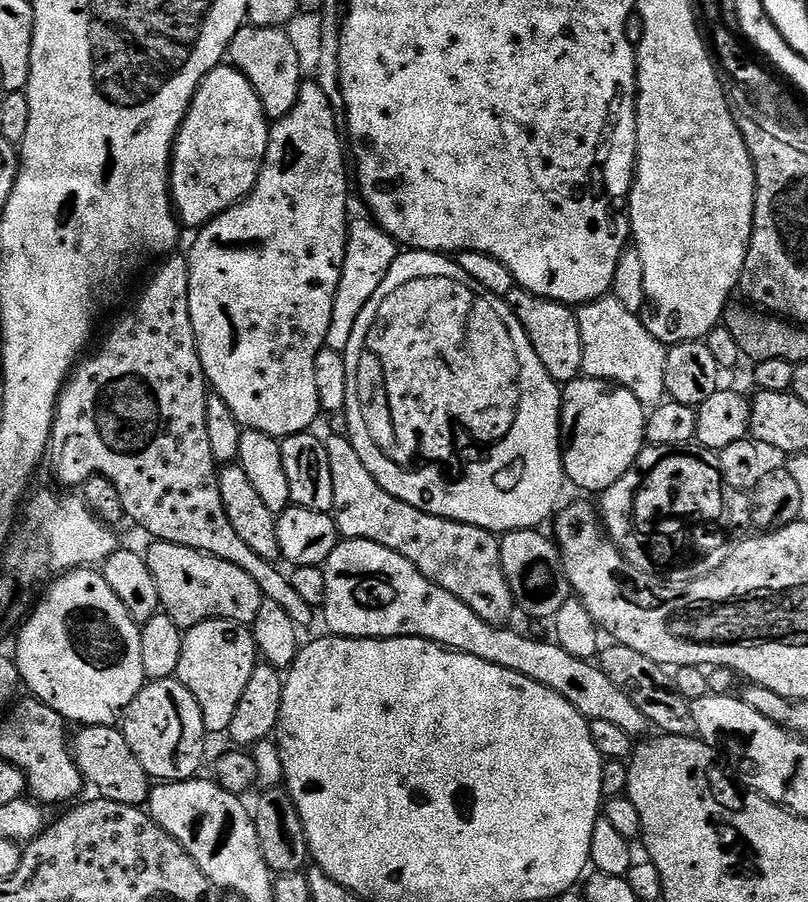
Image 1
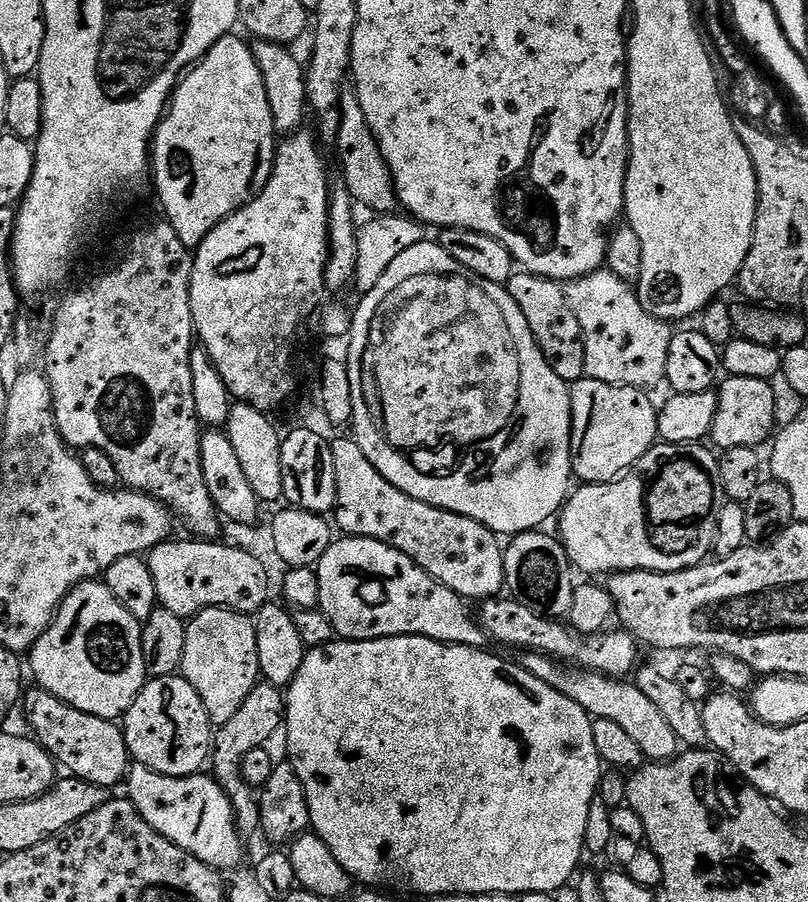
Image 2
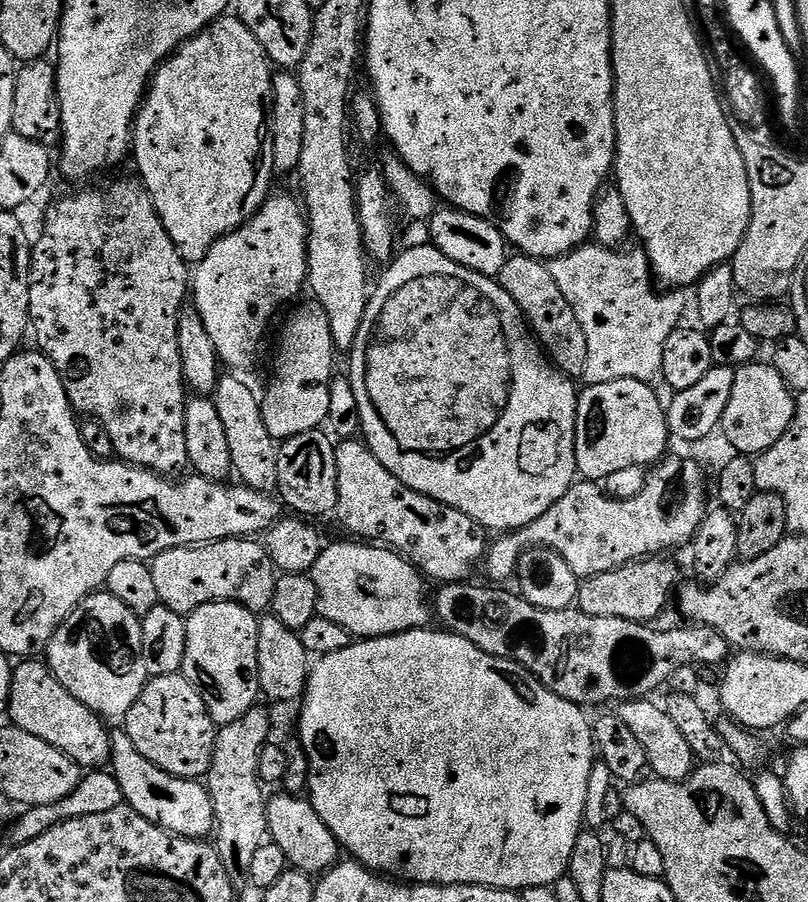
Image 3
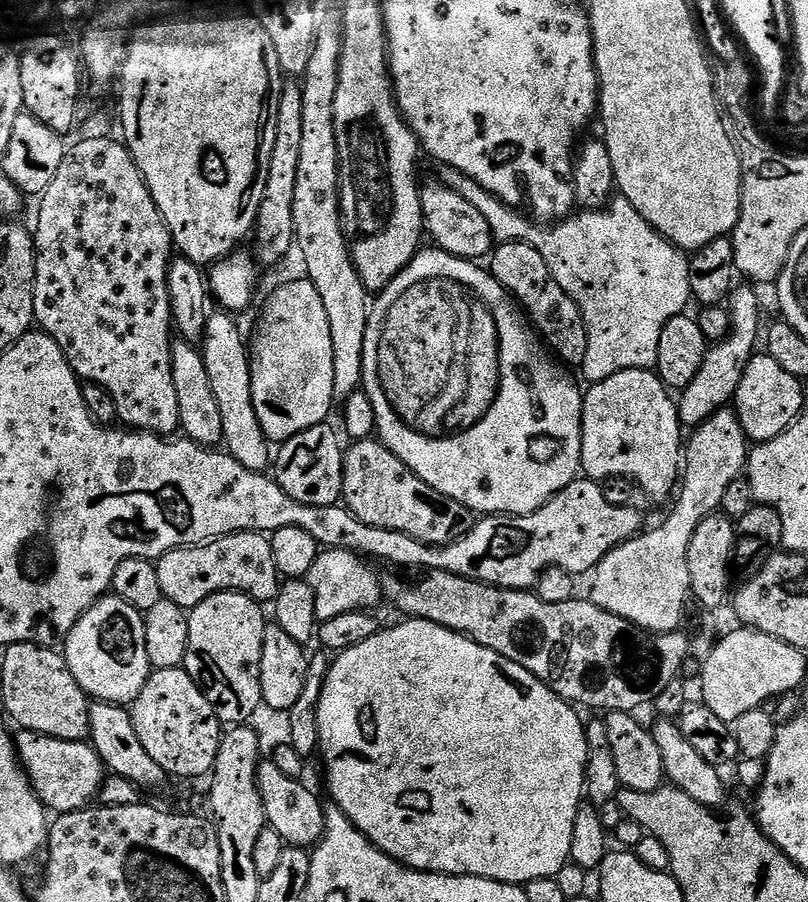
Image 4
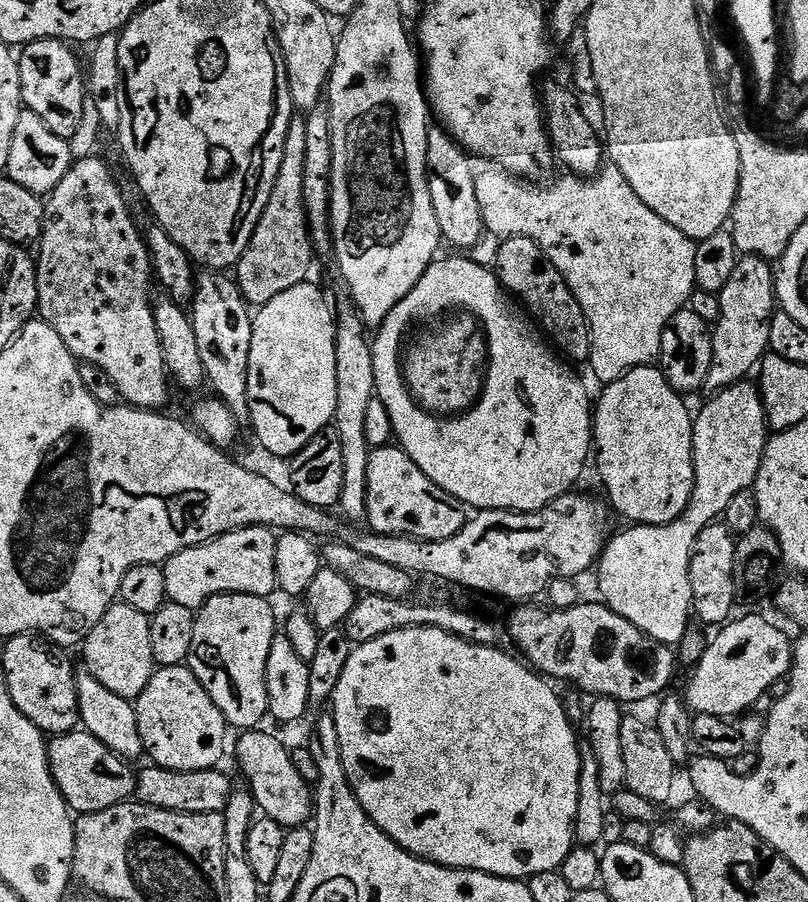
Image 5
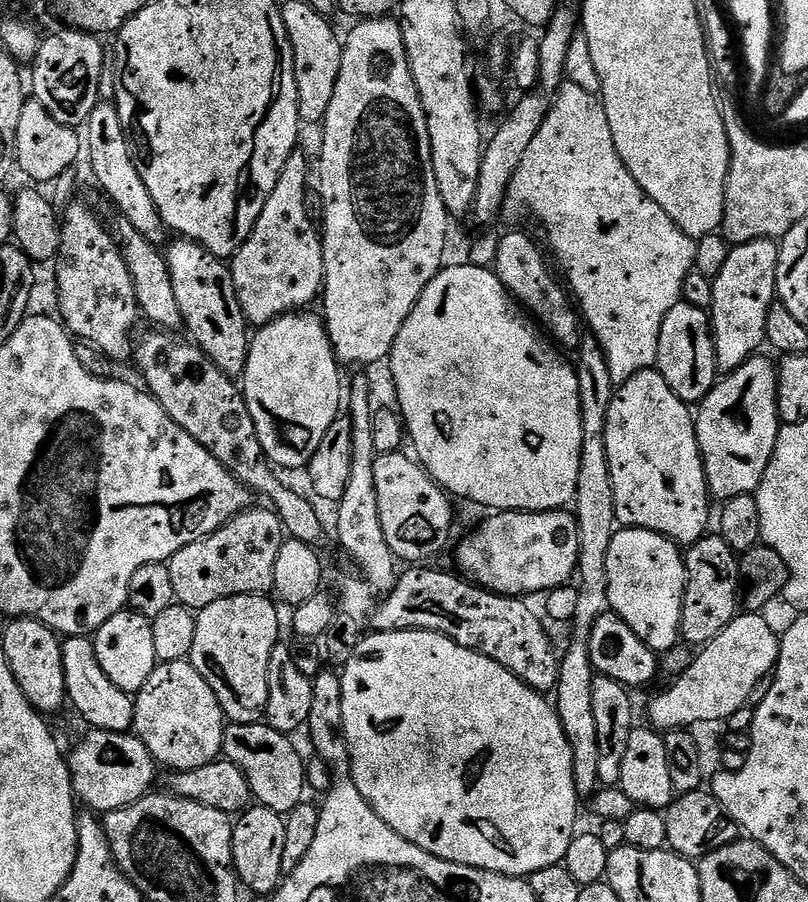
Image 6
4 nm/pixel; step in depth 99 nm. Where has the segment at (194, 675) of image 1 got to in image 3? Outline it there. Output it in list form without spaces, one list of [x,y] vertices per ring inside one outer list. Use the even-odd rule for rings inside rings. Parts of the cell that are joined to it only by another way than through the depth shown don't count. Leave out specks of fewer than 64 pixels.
[[[210,602],[187,613],[182,675],[196,687],[217,726],[238,722],[261,699],[258,682],[257,613],[234,602]]]

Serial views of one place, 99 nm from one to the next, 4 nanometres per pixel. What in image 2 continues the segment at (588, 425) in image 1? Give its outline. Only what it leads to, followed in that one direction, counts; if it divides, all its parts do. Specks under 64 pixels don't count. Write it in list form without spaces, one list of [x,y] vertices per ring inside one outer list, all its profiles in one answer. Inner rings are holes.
[[[583,379],[571,385],[572,390],[572,474],[580,484],[611,484],[629,471],[631,464],[640,464],[644,455],[657,443],[657,405],[647,391]]]

